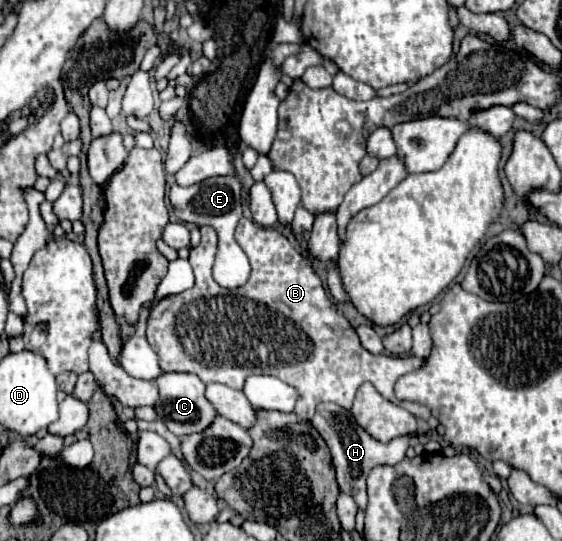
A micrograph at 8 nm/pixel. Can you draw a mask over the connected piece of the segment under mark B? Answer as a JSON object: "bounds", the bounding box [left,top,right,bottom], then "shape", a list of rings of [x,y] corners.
{"bounds":[146,217,432,421],"shape":[[[242,217],[238,221],[236,243],[244,249],[244,253],[250,259],[252,271],[256,273],[256,295],[228,295],[226,289],[216,285],[216,281],[212,279],[212,263],[214,263],[214,255],[218,249],[218,235],[208,225],[200,227],[200,233],[202,233],[202,241],[200,241],[200,245],[190,247],[190,259],[188,259],[194,269],[194,275],[196,275],[194,287],[180,293],[180,295],[164,297],[152,309],[150,319],[148,319],[146,339],[152,345],[152,349],[156,349],[158,357],[160,357],[160,367],[164,371],[194,373],[206,385],[222,383],[232,389],[242,389],[244,377],[248,377],[252,373],[274,375],[298,391],[298,401],[296,401],[294,413],[302,421],[310,421],[316,405],[322,401],[332,401],[344,409],[350,409],[358,387],[368,381],[388,401],[408,409],[412,415],[416,415],[420,419],[430,419],[432,413],[426,405],[420,405],[414,401],[400,401],[394,395],[394,385],[396,385],[398,377],[420,369],[422,359],[418,359],[414,355],[390,357],[390,355],[368,353],[360,345],[356,331],[342,317],[342,313],[336,309],[336,303],[326,295],[322,281],[312,267],[312,261],[308,257],[300,255],[282,233],[278,233],[272,227],[262,227],[246,217]]]}

